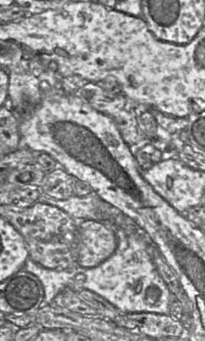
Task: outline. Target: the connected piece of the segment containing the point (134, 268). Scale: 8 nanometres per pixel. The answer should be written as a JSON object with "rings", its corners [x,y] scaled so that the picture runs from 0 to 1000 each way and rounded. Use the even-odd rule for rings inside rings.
{"rings":[[[195,548],[185,589],[273,604],[385,657],[415,645],[468,645],[537,654],[571,695],[571,727],[556,745],[473,783],[405,786],[380,777],[322,792],[229,789],[146,754],[117,786],[166,804],[205,830],[220,889],[259,891],[273,868],[341,845],[366,856],[434,850],[576,906],[585,918],[761,918],[824,921],[834,856],[776,806],[737,751],[717,736],[712,689],[693,689],[659,651],[585,616],[488,584],[454,560],[420,575],[351,572],[332,584],[268,587],[244,581]]]}

